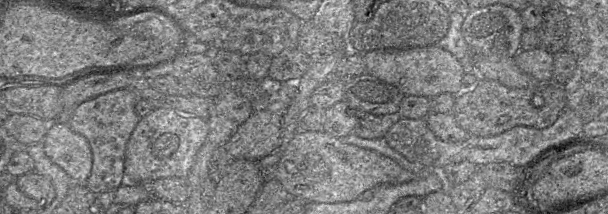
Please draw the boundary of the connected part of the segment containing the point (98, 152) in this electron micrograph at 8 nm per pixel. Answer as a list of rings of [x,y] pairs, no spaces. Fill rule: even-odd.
[[[127,88],[101,94],[78,105],[68,122],[77,133],[84,136],[92,152],[92,168],[85,186],[93,193],[112,191],[125,183],[124,154],[129,134],[137,118],[132,105],[138,97]]]

